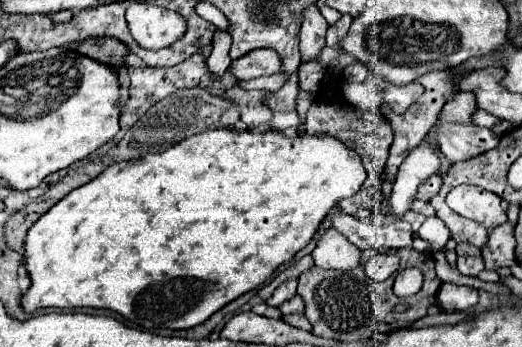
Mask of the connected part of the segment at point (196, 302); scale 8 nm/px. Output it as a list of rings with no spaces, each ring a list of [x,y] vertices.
[[[215,128],[205,130],[201,134],[189,136],[183,142],[175,144],[173,148],[161,154],[147,154],[137,160],[127,160],[109,166],[101,172],[93,182],[79,186],[77,190],[69,192],[57,206],[45,212],[29,230],[25,240],[25,266],[31,276],[31,288],[23,296],[23,308],[33,312],[41,306],[57,306],[57,308],[107,308],[119,312],[129,322],[135,322],[147,330],[153,328],[193,328],[203,324],[213,312],[223,308],[227,302],[235,300],[237,296],[261,286],[271,274],[287,260],[291,260],[301,248],[309,244],[325,216],[337,206],[339,200],[353,196],[365,180],[365,168],[359,154],[349,148],[339,138],[329,134],[307,134],[307,132],[281,132],[281,130],[237,130],[237,128]]]

